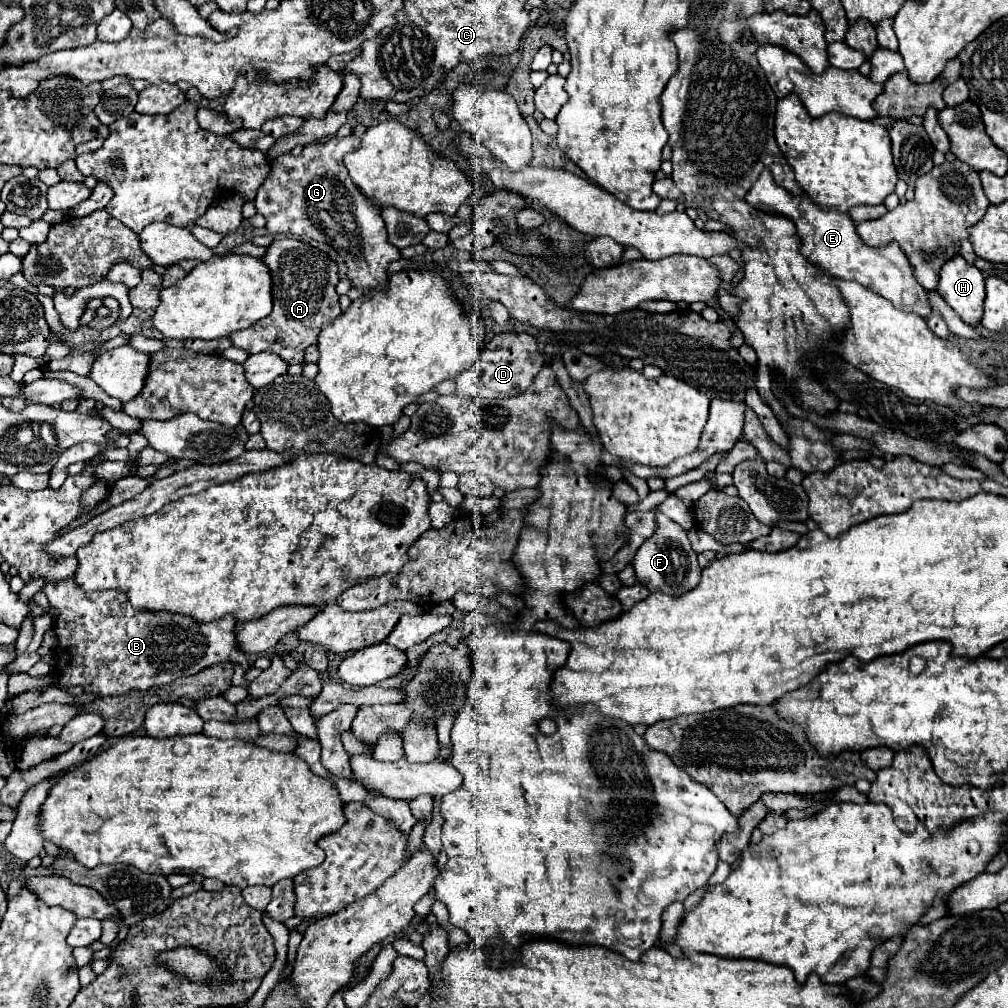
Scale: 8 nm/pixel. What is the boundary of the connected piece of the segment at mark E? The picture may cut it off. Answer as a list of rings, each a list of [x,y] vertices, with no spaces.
[[[768,168],[762,170],[762,174],[754,182],[754,186],[748,190],[746,202],[752,208],[762,210],[766,214],[778,214],[778,216],[790,218],[794,222],[796,230],[798,230],[800,240],[802,240],[800,252],[814,266],[822,268],[830,276],[842,278],[842,280],[854,280],[854,282],[858,282],[858,284],[862,284],[870,290],[878,292],[886,300],[892,300],[892,304],[898,310],[914,312],[922,318],[926,318],[926,314],[930,314],[932,308],[930,308],[926,290],[914,278],[914,268],[910,266],[906,254],[902,254],[902,250],[896,242],[890,242],[886,246],[868,246],[868,244],[864,244],[858,238],[854,220],[848,214],[840,212],[838,208],[824,210],[822,206],[816,206],[808,196],[790,194],[788,190],[784,190],[782,186],[778,186],[774,182],[772,172]]]

